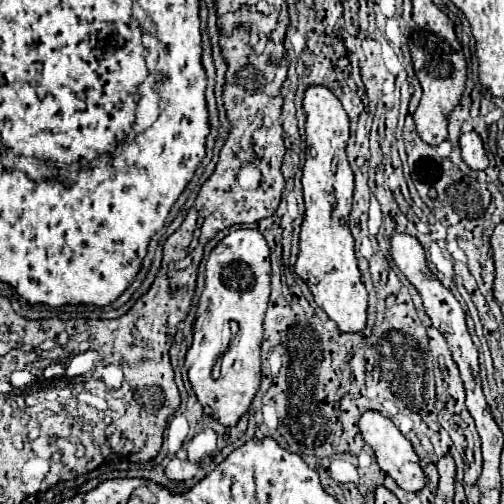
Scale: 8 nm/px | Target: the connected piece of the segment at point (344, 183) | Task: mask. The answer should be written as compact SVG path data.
M308 87L304 93L304 111L306 111L306 165L302 175L304 187L304 205L306 215L300 231L300 253L296 261L296 273L308 283L314 301L326 311L326 315L338 325L340 331L360 333L366 327L366 311L368 311L368 291L360 281L360 269L354 255L354 237L348 229L348 215L352 209L352 193L354 193L354 173L346 159L346 143L350 137L350 119L344 111L340 99L326 87Z

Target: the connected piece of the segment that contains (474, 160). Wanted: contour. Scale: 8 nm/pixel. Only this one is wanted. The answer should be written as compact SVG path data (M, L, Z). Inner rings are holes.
M476 131L464 133L460 137L460 149L462 149L462 159L470 169L486 169L488 167L488 157L482 145L482 139Z

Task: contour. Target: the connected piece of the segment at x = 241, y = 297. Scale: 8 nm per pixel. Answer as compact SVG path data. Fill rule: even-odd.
M236 229L228 233L210 253L206 263L206 287L202 291L194 341L186 353L186 367L192 389L210 417L226 427L234 427L248 411L260 385L260 343L262 323L270 297L270 249L256 229ZM230 321L238 321L238 343L230 343ZM220 343L230 343L222 355L222 375L212 379L212 367L220 357Z

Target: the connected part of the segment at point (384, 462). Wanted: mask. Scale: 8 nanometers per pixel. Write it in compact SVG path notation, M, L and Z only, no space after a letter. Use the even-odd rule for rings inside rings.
M368 411L368 413L364 413L362 419L360 419L360 431L362 431L364 441L374 449L382 471L386 471L404 491L408 491L408 493L418 493L420 489L424 489L426 477L424 477L422 467L420 467L418 455L414 453L414 447L412 447L410 439L404 437L404 435L400 433L400 429L398 429L388 417L384 417L384 415L376 413L376 411Z

